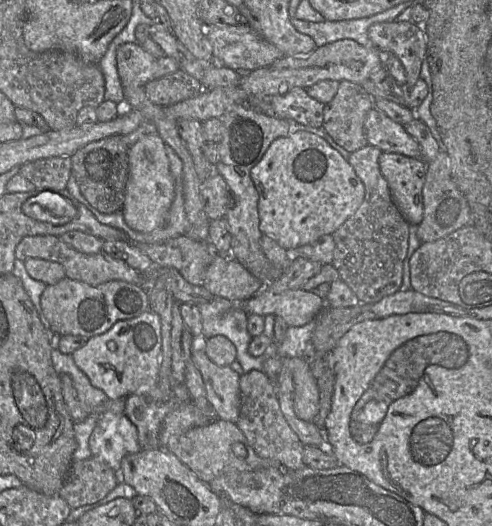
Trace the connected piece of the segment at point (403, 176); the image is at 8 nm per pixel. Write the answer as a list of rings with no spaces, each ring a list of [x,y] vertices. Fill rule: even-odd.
[[[382,152],[379,157],[379,166],[397,208],[410,226],[418,226],[424,215],[423,187],[427,174],[427,163],[421,158]]]

